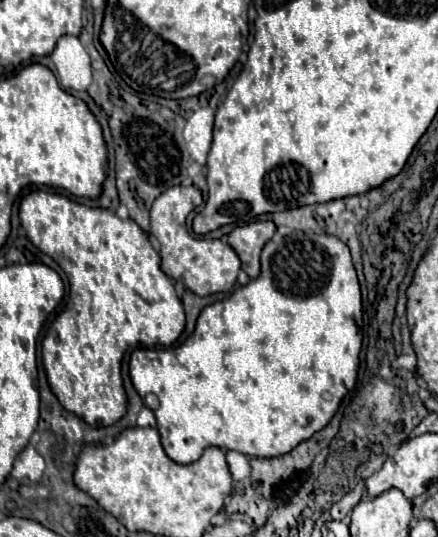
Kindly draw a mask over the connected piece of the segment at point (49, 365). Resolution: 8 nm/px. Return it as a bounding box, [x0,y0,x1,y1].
[18,189,184,427]

